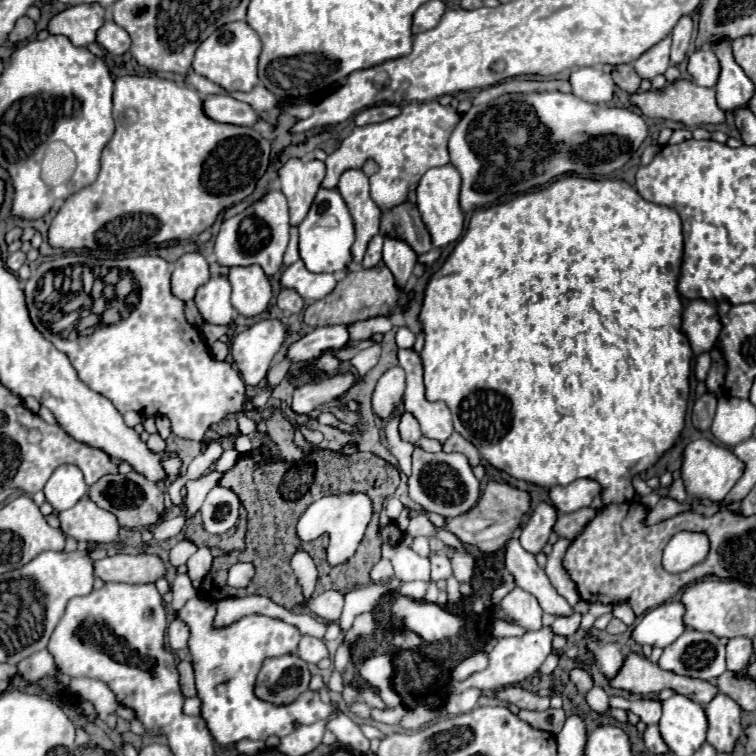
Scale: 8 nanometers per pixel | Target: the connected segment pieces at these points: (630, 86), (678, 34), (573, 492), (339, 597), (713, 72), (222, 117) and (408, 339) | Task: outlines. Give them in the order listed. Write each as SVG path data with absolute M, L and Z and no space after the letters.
M622 64L622 66L616 66L612 70L612 80L616 82L618 88L626 90L628 94L634 94L638 88L640 88L640 76L636 76L636 70L632 68L632 64Z
M682 16L680 22L672 30L672 50L670 50L670 62L678 66L686 60L690 52L690 42L694 34L694 22L690 16Z
M574 480L568 486L554 486L550 490L550 502L560 514L576 512L590 506L592 498L600 494L600 484L594 480Z
M328 590L328 592L322 592L322 594L306 600L306 608L328 622L334 622L340 618L342 606L344 606L344 594L336 592L336 590Z
M702 48L692 52L688 60L688 72L694 76L694 82L700 86L712 88L720 76L720 62L710 48Z
M226 94L204 100L204 112L216 122L238 124L238 126L254 126L260 120L258 112L250 104L240 102Z
M402 326L397 331L395 339L398 348L412 349L416 336L406 326Z

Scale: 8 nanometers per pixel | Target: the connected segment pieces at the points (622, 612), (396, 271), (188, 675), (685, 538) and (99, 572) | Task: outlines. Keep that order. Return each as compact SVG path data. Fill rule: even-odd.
M626 602L614 604L614 608L612 608L612 614L614 614L616 618L620 618L622 622L626 622L628 626L632 626L632 624L634 624L634 620L636 620L636 616L634 616L632 608L630 608Z
M390 236L384 238L384 264L392 270L396 284L400 288L404 288L406 280L410 278L416 260L418 260L416 252L412 252L412 248L404 244L404 240L396 240Z
M180 662L178 664L178 672L180 672L180 686L182 686L182 694L186 698L196 696L196 684L194 684L194 668L190 662Z
M688 530L678 532L664 548L662 566L666 572L672 572L672 574L686 572L688 568L706 560L708 548L710 548L710 542L706 532L688 532Z
M136 554L136 556L106 556L102 560L96 560L94 572L104 582L146 584L162 578L166 568L158 556Z

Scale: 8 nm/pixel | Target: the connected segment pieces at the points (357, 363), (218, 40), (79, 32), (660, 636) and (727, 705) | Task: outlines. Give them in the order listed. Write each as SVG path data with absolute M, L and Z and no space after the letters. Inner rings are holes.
M374 344L374 346L366 348L366 350L360 350L360 352L350 360L350 364L358 370L360 376L366 376L366 374L376 366L378 358L380 358L380 346Z
M230 22L220 26L212 36L208 36L196 50L192 68L196 74L208 78L210 82L222 86L226 92L248 92L258 84L258 56L260 38L246 22Z
M80 4L58 12L50 20L50 34L64 34L76 46L96 42L96 32L104 24L104 8L98 4Z
M678 600L664 602L648 612L644 612L634 628L632 628L632 640L640 646L650 644L652 648L666 648L672 644L686 628L682 622L684 606Z
M718 694L706 708L708 716L708 738L706 742L718 752L718 754L732 754L736 740L742 734L740 726L740 706L724 696Z

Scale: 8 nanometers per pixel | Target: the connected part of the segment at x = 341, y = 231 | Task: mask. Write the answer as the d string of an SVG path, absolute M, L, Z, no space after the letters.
M320 188L308 216L298 226L298 230L300 230L300 258L304 260L310 272L336 272L338 274L338 272L348 270L348 264L352 262L350 246L354 244L354 222L350 218L350 212L340 192Z

